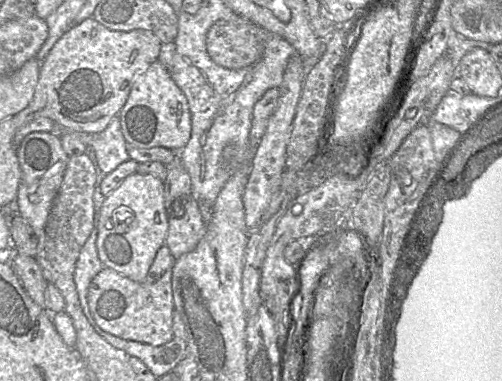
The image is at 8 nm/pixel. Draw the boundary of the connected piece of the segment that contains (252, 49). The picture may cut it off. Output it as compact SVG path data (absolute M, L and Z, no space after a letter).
M243 17L218 20L207 32L206 50L212 61L223 68L245 68L261 58L266 32Z

